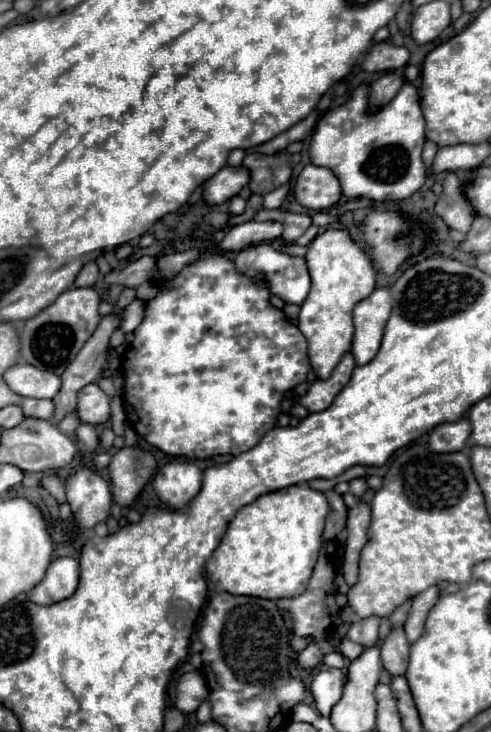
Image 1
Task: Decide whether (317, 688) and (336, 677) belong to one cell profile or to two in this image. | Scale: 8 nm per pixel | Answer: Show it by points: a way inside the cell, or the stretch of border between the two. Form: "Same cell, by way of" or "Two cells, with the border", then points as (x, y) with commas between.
Same cell, by way of (326, 681)

